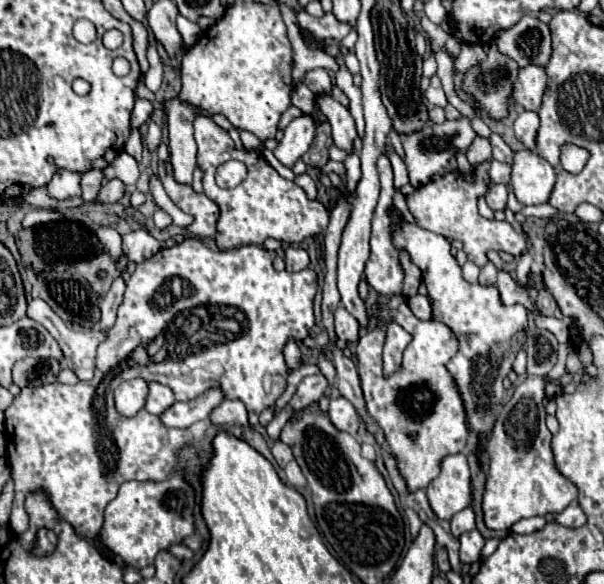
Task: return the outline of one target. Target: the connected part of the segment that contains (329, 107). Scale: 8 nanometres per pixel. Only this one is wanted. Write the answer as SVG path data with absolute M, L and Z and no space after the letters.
M328 95L318 99L318 107L332 125L334 143L346 151L352 151L352 143L356 139L356 125L354 125L354 119L352 119L348 107L344 107L342 103L334 101Z

